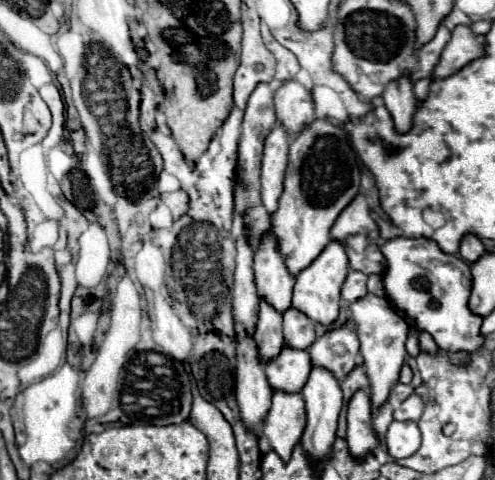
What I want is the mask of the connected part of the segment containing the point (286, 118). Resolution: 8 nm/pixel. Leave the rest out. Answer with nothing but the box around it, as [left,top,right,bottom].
[275,81,315,135]

